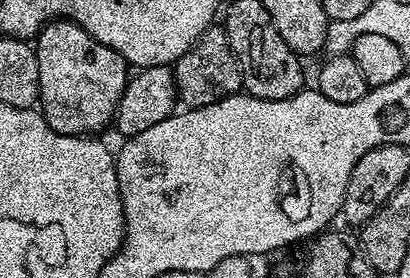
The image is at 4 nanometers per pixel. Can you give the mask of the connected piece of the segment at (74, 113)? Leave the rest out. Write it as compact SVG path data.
M69 19L47 20L36 34L34 54L40 67L38 105L48 127L52 127L52 131L73 137L101 134L101 129L113 122L118 100L128 80L126 58L120 56L117 49L110 49L103 41L97 41L94 34L89 33L85 27Z

